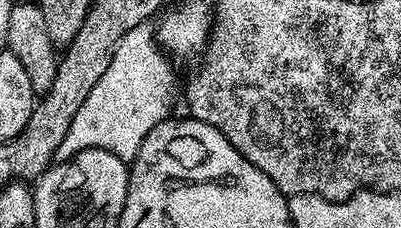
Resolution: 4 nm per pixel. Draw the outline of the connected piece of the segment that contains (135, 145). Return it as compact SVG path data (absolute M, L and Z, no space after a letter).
M145 23L134 27L122 39L122 43L114 51L114 59L110 59L110 67L106 67L106 75L94 83L94 91L86 95L86 103L78 107L78 115L70 123L70 131L66 131L66 139L62 139L56 152L56 161L68 161L87 149L101 149L118 155L125 163L136 160L138 151L143 149L148 133L158 127L160 121L169 116L168 104L172 101L172 92L176 89L176 77L172 74L173 62L162 52L157 44L156 34L151 24Z

